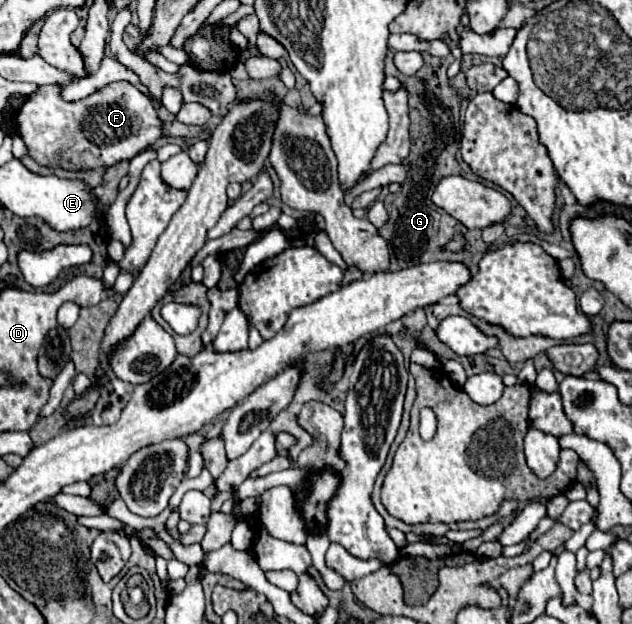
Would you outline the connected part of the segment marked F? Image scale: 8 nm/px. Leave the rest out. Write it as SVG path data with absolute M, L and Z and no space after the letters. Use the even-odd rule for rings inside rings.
M126 81L106 85L102 91L68 103L60 95L60 85L42 85L18 113L18 133L26 141L28 155L40 165L64 169L98 169L130 161L136 153L154 145L160 137L192 137L210 139L208 125L190 127L180 121L160 121L152 101Z

